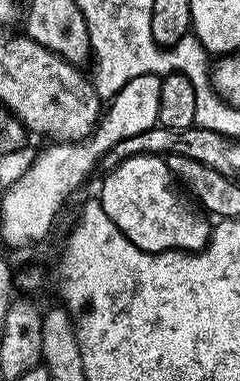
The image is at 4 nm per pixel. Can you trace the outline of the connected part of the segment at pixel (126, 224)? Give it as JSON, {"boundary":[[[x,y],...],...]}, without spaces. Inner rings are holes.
{"boundary":[[[135,155],[104,174],[99,200],[103,211],[135,247],[148,253],[182,249],[199,253],[209,244],[211,221],[181,188],[164,156]]]}

